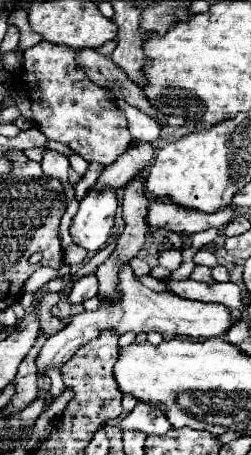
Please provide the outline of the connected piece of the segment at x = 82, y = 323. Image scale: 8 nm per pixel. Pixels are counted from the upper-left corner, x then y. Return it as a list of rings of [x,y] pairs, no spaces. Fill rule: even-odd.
[[[130,266],[122,268],[122,272],[120,272],[122,298],[118,302],[102,302],[100,310],[96,310],[96,312],[76,314],[68,326],[64,326],[58,334],[54,334],[46,340],[46,344],[42,346],[42,350],[36,358],[36,366],[38,366],[40,376],[46,376],[48,368],[62,368],[76,354],[76,350],[80,346],[98,338],[98,334],[106,328],[118,330],[118,334],[124,334],[124,332],[140,334],[140,332],[152,332],[154,330],[154,332],[160,332],[164,338],[190,336],[196,340],[222,336],[230,328],[232,316],[224,304],[204,304],[204,302],[184,300],[184,298],[178,298],[176,294],[172,294],[168,290],[166,292],[154,292],[154,290],[142,286],[132,274],[134,272],[130,270]]]

